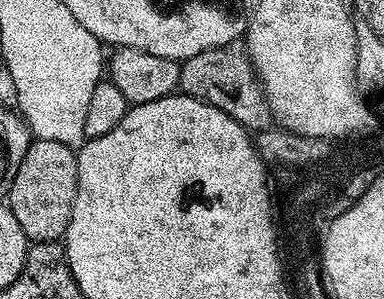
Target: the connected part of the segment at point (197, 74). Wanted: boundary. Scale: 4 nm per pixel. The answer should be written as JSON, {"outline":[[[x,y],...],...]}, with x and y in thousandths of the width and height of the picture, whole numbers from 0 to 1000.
{"outline":[[[609,137],[591,157],[539,164],[508,191],[471,211],[471,241],[461,274],[469,314],[495,318],[581,378],[591,378],[628,425],[651,445],[690,445],[703,435],[693,401],[688,348],[680,344],[659,264],[648,264],[656,231],[651,187],[625,140]]]}

